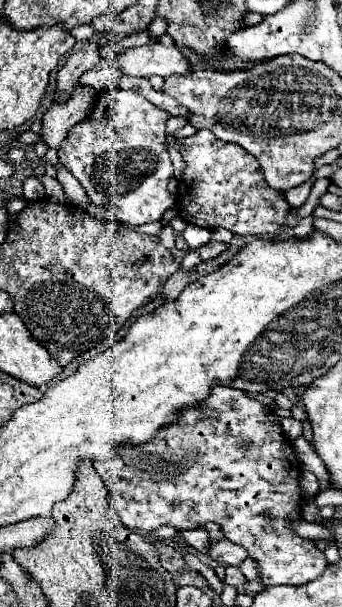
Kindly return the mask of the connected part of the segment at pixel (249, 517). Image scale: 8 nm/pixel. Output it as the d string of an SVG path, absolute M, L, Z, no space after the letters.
M226 386L212 388L206 400L186 410L190 410L190 422L184 424L180 418L144 444L120 444L116 448L118 458L94 460L94 468L108 488L110 506L120 516L120 522L130 530L144 532L152 532L164 524L172 524L182 532L216 522L230 542L242 544L250 558L256 560L264 586L298 586L318 578L326 568L326 558L312 540L300 538L294 530L304 520L300 510L300 464L282 428L270 422L272 418L260 402Z

